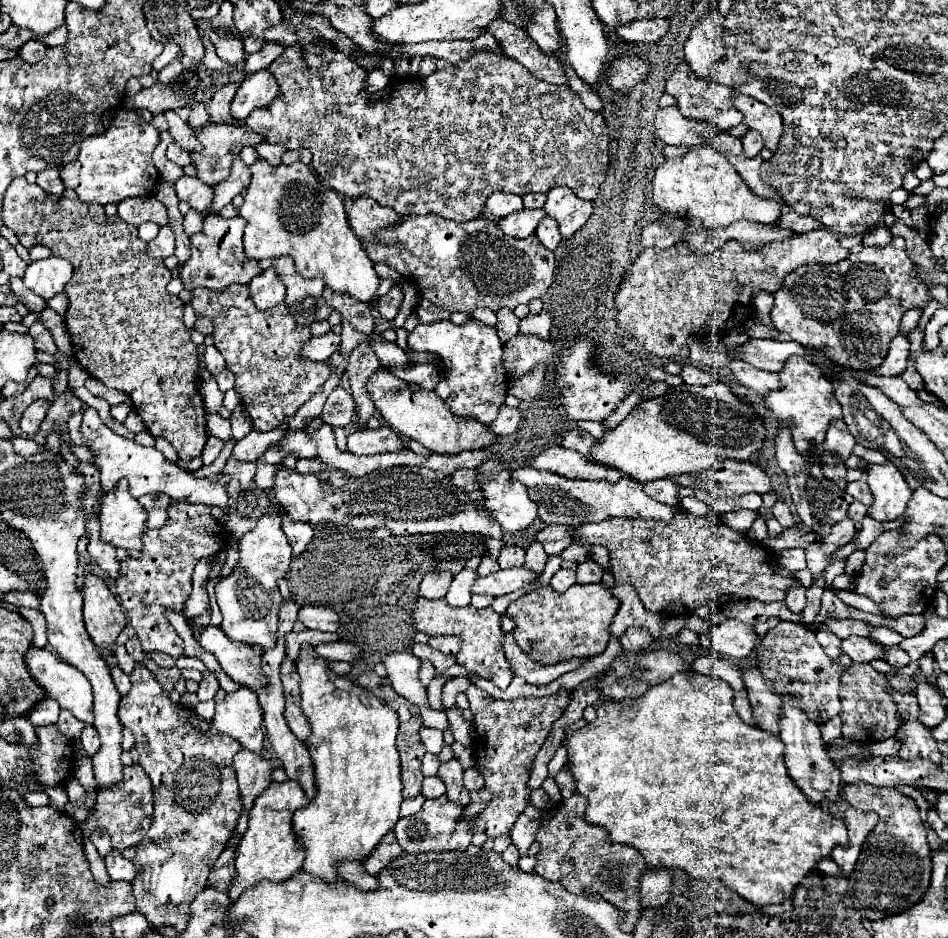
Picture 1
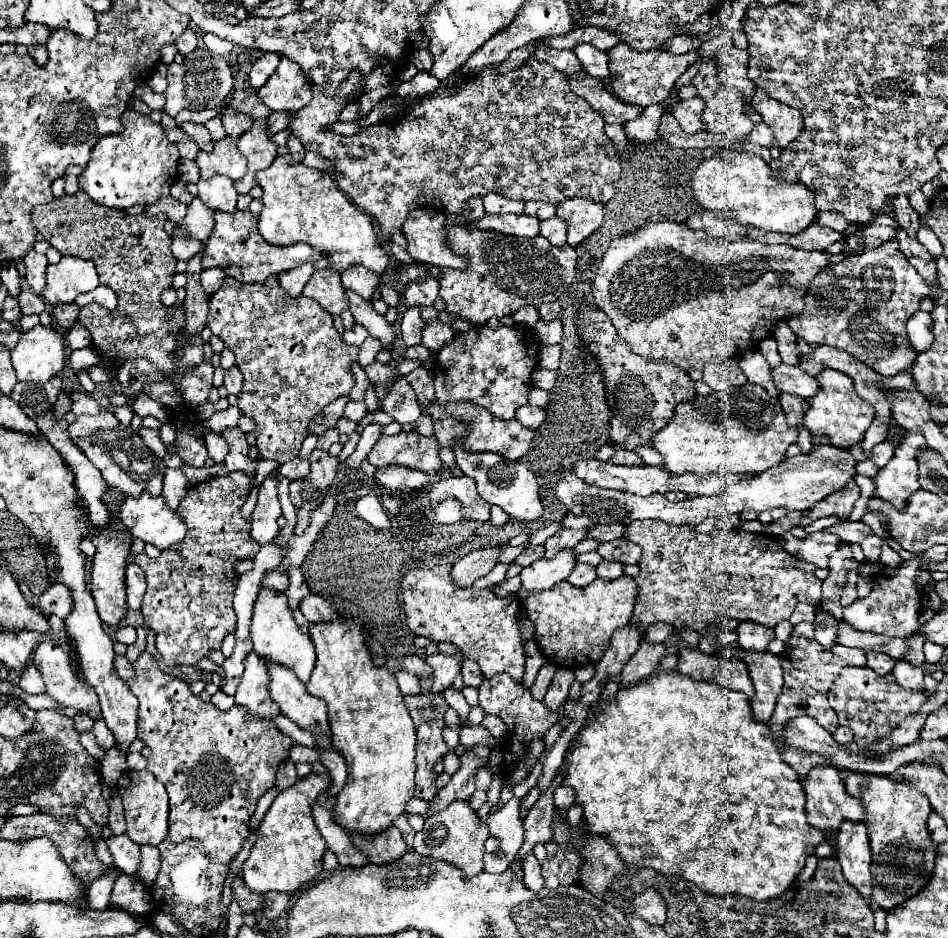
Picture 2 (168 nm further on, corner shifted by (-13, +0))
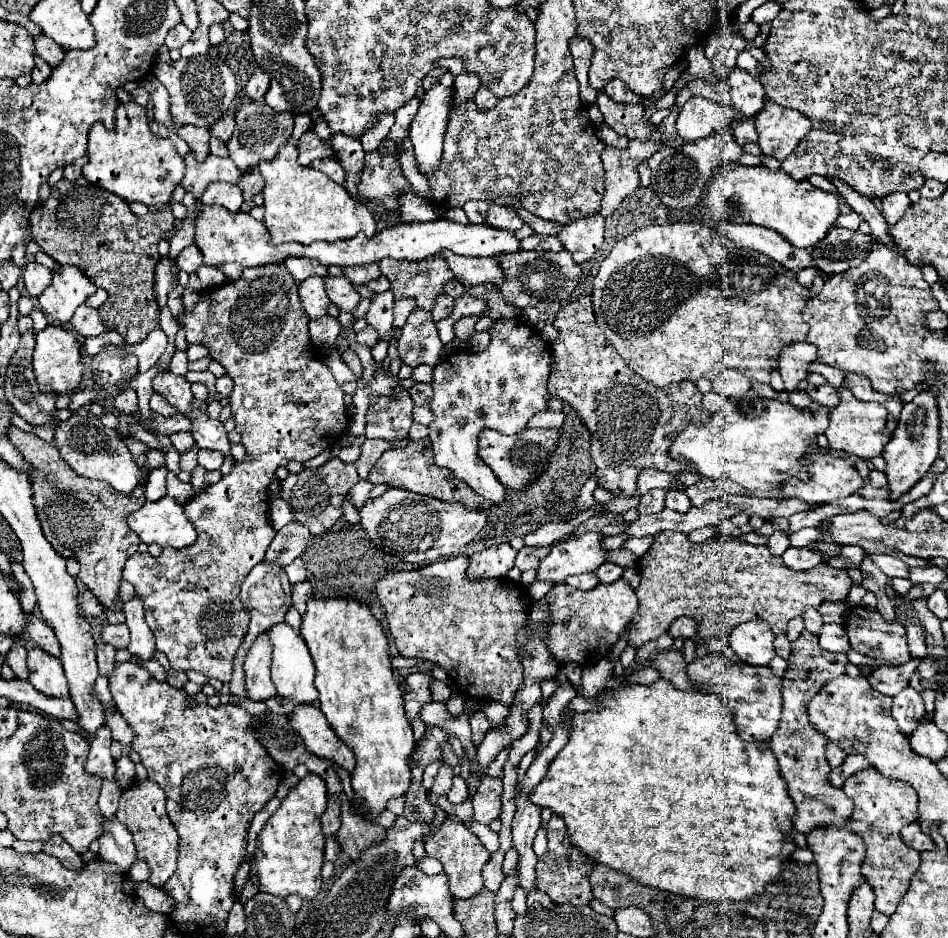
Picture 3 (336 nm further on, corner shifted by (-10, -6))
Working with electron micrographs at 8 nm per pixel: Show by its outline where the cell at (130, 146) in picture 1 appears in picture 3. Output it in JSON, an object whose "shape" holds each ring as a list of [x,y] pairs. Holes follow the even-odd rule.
{"shape":[[[137,103],[117,107],[113,131],[107,131],[101,123],[95,123],[95,127],[89,131],[87,165],[83,167],[83,177],[89,183],[125,199],[127,203],[139,201],[147,207],[169,203],[171,193],[175,185],[181,183],[183,173],[183,157],[177,153],[175,147],[171,147],[171,141],[159,139],[151,133],[147,111]]]}

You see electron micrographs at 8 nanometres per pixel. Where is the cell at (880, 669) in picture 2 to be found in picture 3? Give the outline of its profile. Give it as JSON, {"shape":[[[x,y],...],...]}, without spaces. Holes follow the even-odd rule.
{"shape":[[[911,659],[899,667],[875,667],[875,671],[871,671],[871,675],[867,675],[867,679],[873,689],[877,689],[883,695],[893,697],[909,685],[909,679],[917,671],[919,663],[921,660]]]}

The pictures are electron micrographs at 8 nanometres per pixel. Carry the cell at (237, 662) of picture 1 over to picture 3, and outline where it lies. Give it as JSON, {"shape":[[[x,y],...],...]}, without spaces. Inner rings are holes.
{"shape":[[[297,703],[287,719],[291,729],[295,729],[303,737],[303,743],[311,753],[315,753],[317,757],[329,757],[337,765],[345,767],[349,773],[353,771],[355,759],[351,749],[337,739],[325,715],[315,705]]]}

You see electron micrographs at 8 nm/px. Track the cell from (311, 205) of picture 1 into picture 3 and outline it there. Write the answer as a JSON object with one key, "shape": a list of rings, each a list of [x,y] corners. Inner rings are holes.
{"shape":[[[287,143],[285,147],[281,147],[279,155],[271,163],[261,163],[259,169],[265,181],[263,223],[271,235],[269,243],[279,245],[297,241],[309,245],[313,241],[351,239],[357,233],[365,233],[367,237],[375,235],[375,219],[371,211],[327,175],[299,165],[295,143]]]}

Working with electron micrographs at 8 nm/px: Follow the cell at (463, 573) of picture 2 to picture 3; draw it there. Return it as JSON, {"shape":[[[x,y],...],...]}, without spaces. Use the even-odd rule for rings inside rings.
{"shape":[[[495,545],[491,549],[485,549],[481,553],[475,553],[469,557],[467,567],[467,579],[493,579],[493,577],[505,577],[505,573],[513,567],[517,551],[509,545]]]}

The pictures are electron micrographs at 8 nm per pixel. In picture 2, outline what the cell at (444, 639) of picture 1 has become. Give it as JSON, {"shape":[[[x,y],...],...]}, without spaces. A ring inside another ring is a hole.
{"shape":[[[458,651],[456,657],[448,657],[444,653],[426,657],[426,663],[432,667],[432,685],[430,685],[432,693],[442,693],[444,689],[448,689],[452,685],[452,679],[460,671],[462,659],[464,657],[462,657],[460,651]]]}

